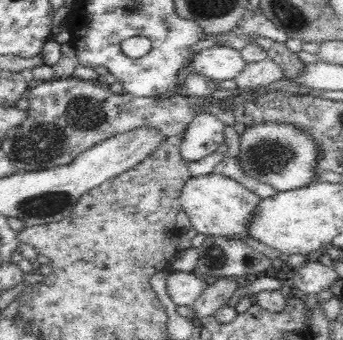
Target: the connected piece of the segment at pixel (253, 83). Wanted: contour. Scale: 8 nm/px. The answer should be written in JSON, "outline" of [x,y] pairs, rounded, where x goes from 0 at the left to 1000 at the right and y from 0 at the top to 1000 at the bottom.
{"outline":[[[778,171],[761,182],[717,185],[682,238],[691,244],[691,259],[711,262],[773,253],[825,226],[825,203]]]}

